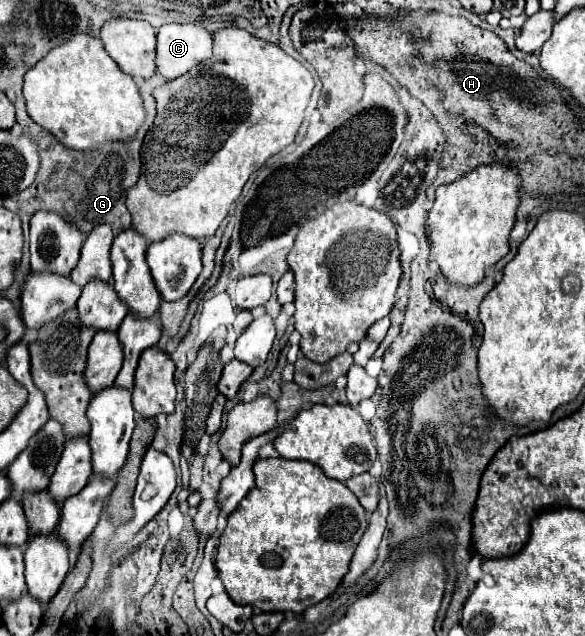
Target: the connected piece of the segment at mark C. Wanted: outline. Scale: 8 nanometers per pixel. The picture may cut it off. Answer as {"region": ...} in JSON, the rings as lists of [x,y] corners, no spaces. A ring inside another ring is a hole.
{"region":[[[162,25],[158,31],[156,65],[166,79],[178,79],[212,57],[212,33],[202,25]]]}

